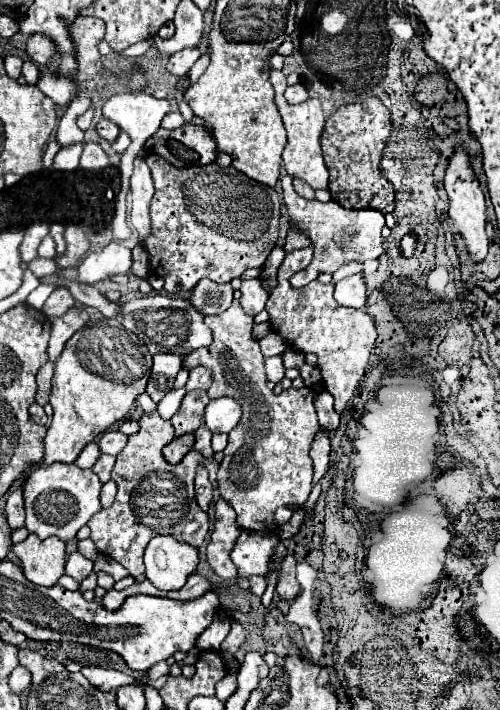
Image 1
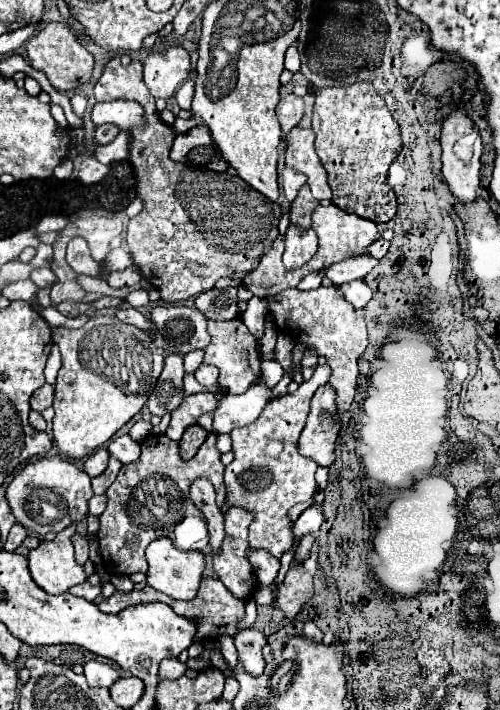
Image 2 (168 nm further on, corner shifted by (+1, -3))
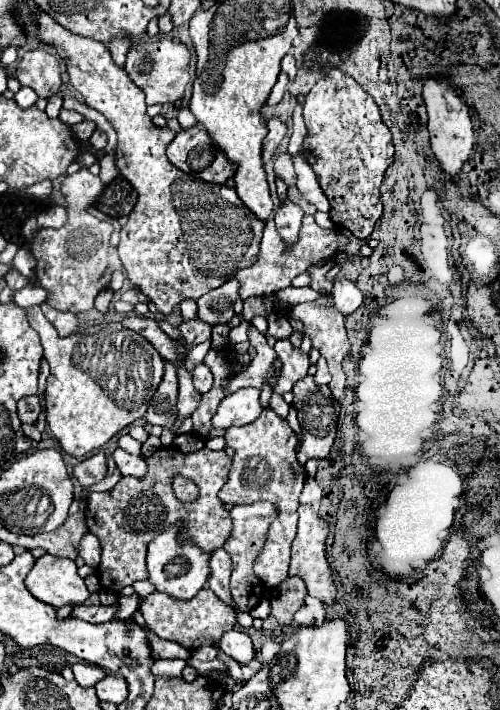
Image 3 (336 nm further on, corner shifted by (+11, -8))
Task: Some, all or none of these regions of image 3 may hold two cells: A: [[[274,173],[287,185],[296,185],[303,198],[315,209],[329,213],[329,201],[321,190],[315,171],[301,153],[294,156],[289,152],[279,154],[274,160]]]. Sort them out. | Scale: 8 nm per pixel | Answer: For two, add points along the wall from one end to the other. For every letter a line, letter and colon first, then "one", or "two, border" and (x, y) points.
A: two, border (292, 156), (294, 170), (296, 184)

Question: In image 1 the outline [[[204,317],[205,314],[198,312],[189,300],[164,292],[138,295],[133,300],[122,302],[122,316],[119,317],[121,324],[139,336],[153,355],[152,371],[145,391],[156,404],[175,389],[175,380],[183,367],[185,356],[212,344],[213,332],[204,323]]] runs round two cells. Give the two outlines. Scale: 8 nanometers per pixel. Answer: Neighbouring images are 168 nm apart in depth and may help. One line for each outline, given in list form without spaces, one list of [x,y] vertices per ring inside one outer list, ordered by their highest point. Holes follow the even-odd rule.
[[[161,294],[138,295],[133,300],[122,302],[121,324],[146,343],[148,352],[187,356],[194,350],[210,346],[213,332],[204,323],[205,314],[198,312],[189,300],[181,296]]]
[[[156,353],[153,355],[153,366],[146,386],[146,394],[158,404],[165,394],[174,390],[177,374],[183,367],[185,357],[178,354]]]

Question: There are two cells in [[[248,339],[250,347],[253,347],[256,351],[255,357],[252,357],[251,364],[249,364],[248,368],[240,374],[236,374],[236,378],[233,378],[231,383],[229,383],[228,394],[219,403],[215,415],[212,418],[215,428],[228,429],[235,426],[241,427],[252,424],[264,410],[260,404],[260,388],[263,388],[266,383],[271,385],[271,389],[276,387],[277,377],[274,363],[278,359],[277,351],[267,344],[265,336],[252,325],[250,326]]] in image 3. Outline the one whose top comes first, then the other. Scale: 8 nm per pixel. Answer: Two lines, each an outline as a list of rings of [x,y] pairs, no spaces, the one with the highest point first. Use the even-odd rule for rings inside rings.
[[[250,326],[249,338],[250,347],[256,351],[255,357],[252,357],[248,368],[243,370],[240,374],[236,374],[236,378],[231,380],[228,387],[228,393],[236,392],[240,388],[263,388],[264,384],[271,385],[274,389],[277,384],[276,368],[274,363],[278,359],[277,351],[274,350],[269,344],[265,336]]]
[[[240,388],[223,398],[215,411],[212,423],[218,429],[245,426],[257,420],[263,410],[260,404],[260,389]]]

